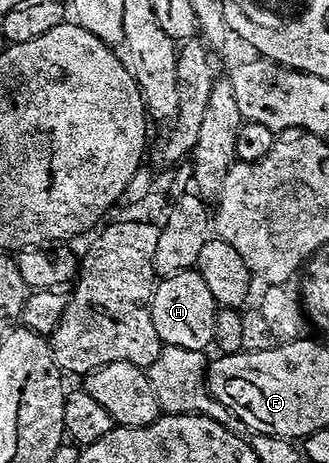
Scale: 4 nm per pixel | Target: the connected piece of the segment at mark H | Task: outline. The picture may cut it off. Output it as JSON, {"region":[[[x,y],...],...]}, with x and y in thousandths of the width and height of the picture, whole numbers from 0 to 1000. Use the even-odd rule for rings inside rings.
{"region":[[[602,583],[498,596],[459,633],[465,713],[477,713],[498,745],[547,749],[553,756],[617,760],[629,749],[644,749],[657,672],[647,635],[635,635],[635,618],[623,618],[623,600]]]}

